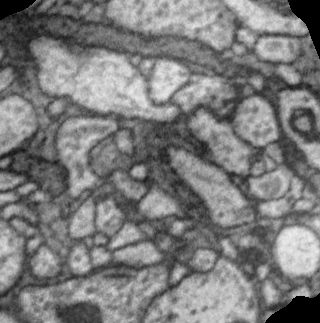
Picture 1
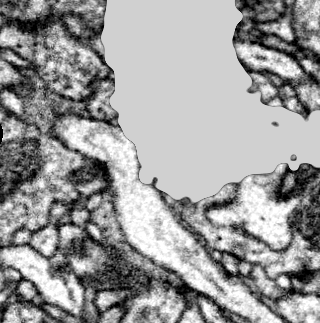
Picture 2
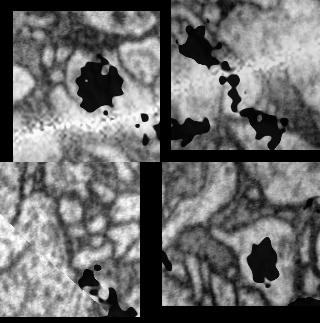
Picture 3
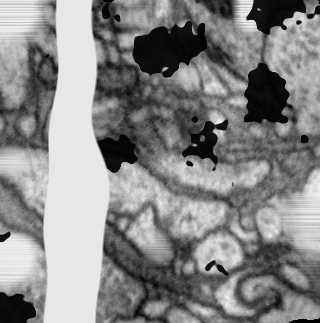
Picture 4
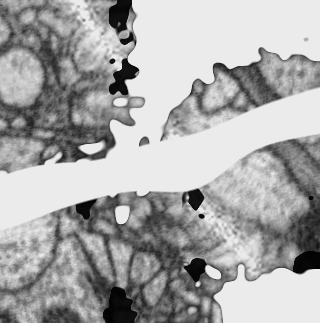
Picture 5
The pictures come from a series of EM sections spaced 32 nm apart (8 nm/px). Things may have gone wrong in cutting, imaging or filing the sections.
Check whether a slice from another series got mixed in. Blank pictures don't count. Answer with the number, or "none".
2

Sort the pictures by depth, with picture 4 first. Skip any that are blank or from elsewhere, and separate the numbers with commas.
4, 5, 1, 3

